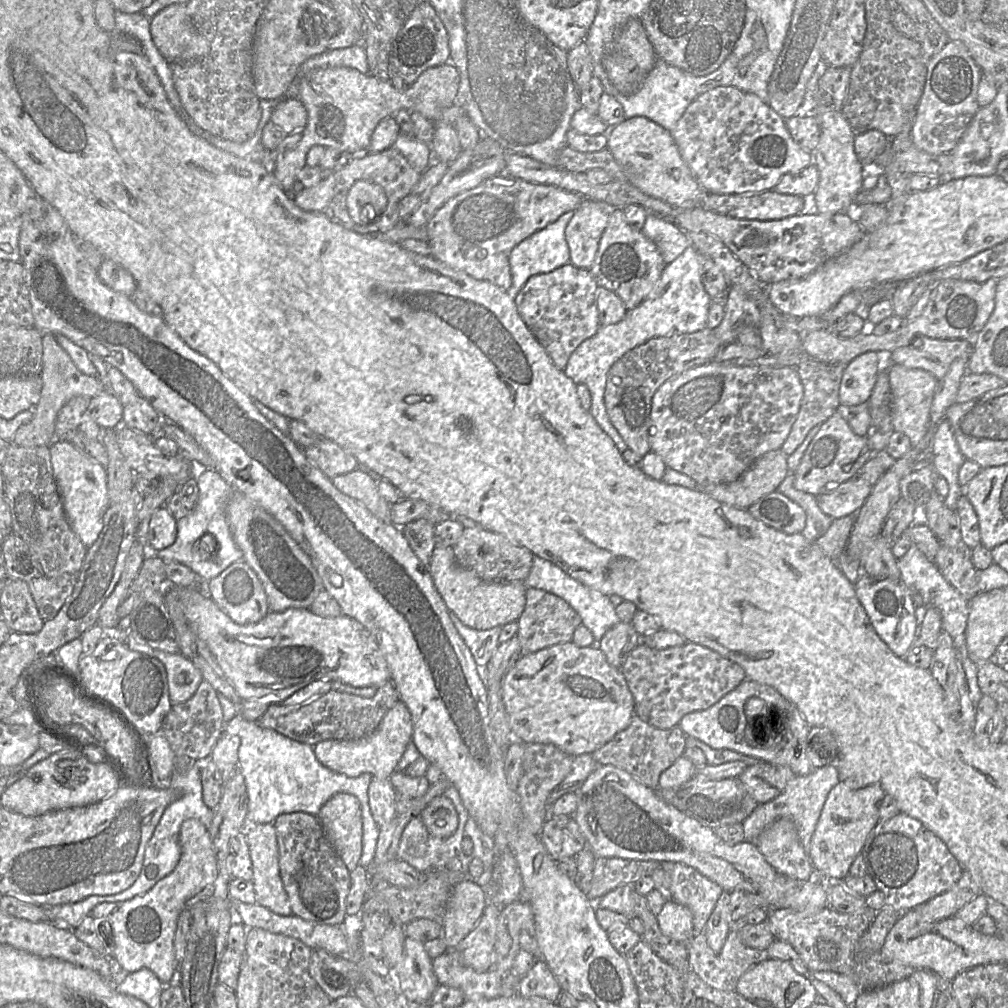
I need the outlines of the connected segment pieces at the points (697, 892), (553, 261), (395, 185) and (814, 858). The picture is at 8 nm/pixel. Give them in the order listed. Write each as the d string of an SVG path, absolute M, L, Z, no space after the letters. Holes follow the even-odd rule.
M660 862L660 866L650 875L655 888L658 889L667 900L686 906L693 915L694 935L704 934L704 929L712 911L724 891L717 883L710 880L697 869L677 862Z
M575 210L562 214L555 221L525 238L512 249L509 258L512 275L512 286L509 290L512 297L518 294L530 277L551 272L570 263L570 251L565 238L565 230L574 214Z
M393 147L376 153L364 152L353 158L342 169L334 172L334 195L324 213L332 222L340 224L359 234L377 234L386 232L402 222L405 222L405 220L401 220L398 215L398 204L412 191L421 178L421 175L422 174L414 170L407 159ZM358 180L378 184L383 188L387 196L387 206L383 213L376 220L365 225L355 223L351 219L346 206L346 198L349 189Z
M842 781L830 790L811 838L809 854L814 868L827 879L844 880L849 875L851 864L880 821L879 804L885 794L878 784L852 789Z

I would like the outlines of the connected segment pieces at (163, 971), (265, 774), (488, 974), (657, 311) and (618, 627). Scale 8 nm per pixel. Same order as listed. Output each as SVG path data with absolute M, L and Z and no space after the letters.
M196 818L185 820L180 828L179 845L181 856L174 870L159 880L149 891L130 900L122 902L100 903L91 911L90 916L98 921L100 936L103 939L106 927L101 923L107 921L111 929L113 950L111 958L117 963L124 973L132 973L142 968L151 970L164 984L174 983L179 963L175 958L174 936L177 928L177 920L181 911L194 902L194 897L200 894L206 887L213 885L217 878L218 870L213 851L211 838L207 828Z
M237 714L228 723L224 724L224 732L237 735L240 738L238 768L244 777L247 788L247 820L258 824L273 823L279 815L292 812L306 812L317 816L322 806L333 795L341 792L352 794L360 801L363 821L362 855L359 865L370 870L380 834L380 828L373 818L369 804L368 788L373 778L372 774L362 773L358 777L348 777L334 772L318 761L313 746L292 740L272 729L263 728L257 721L248 721L241 714Z
M454 950L432 959L432 967L439 985L459 989L465 1000L501 995L503 975L493 970L478 972L462 964Z
M688 246L673 262L666 264L660 279L648 297L618 323L600 326L590 338L584 340L570 356L563 370L573 382L587 386L591 395L590 412L599 427L612 439L620 453L628 446L614 428L608 417L604 394L607 376L612 365L631 349L651 338L692 333L706 327L712 298L704 288L698 251Z
M619 621L603 636L599 649L611 666L621 669L629 654L642 643L641 639L631 622Z

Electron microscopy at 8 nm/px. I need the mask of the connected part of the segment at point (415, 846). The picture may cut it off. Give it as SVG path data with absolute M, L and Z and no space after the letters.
M450 786L443 795L452 801L458 813L459 823L456 831L447 838L435 837L428 832L420 815L416 815L408 822L402 833L397 851L397 859L407 862L420 873L437 869L448 869L449 882L453 887L462 881L472 881L478 884L480 887L485 888L492 879L494 864L494 856L492 852L494 851L494 839L487 835L483 835L483 842L489 847L485 848L483 853L484 856L481 860L482 862L485 862L487 866L486 869L483 867L483 873L479 877L473 877L470 874L469 867L467 869L463 868L458 857L460 852L463 853L462 840L465 837L465 825L469 819L469 814L465 809L459 792L455 787Z

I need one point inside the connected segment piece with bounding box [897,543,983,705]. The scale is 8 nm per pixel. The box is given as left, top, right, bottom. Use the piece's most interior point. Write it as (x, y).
(918, 573)

